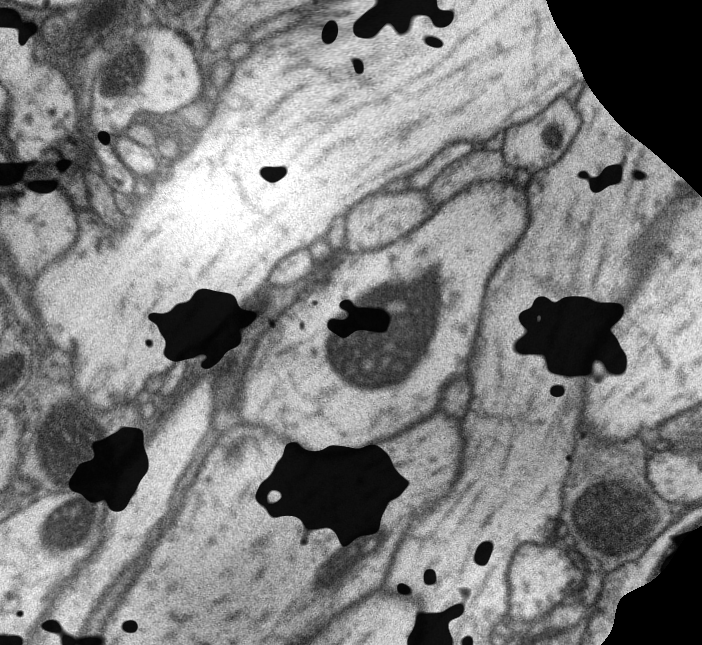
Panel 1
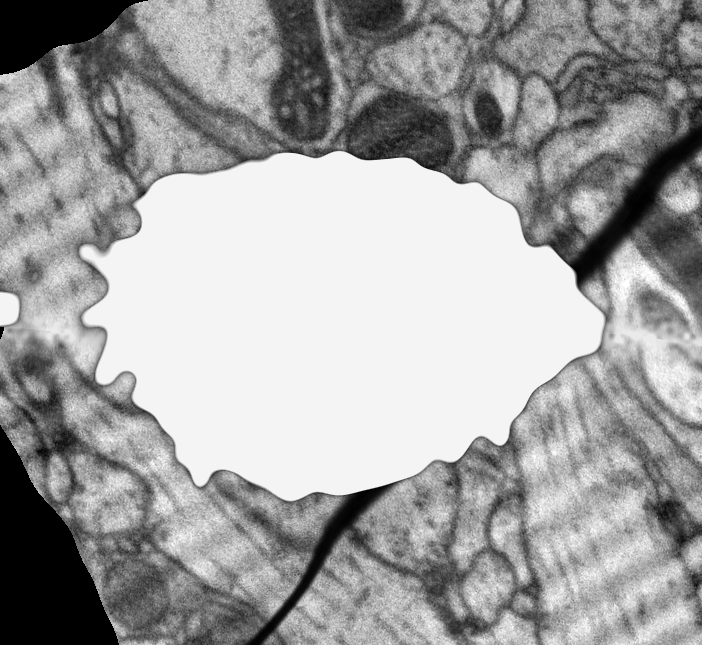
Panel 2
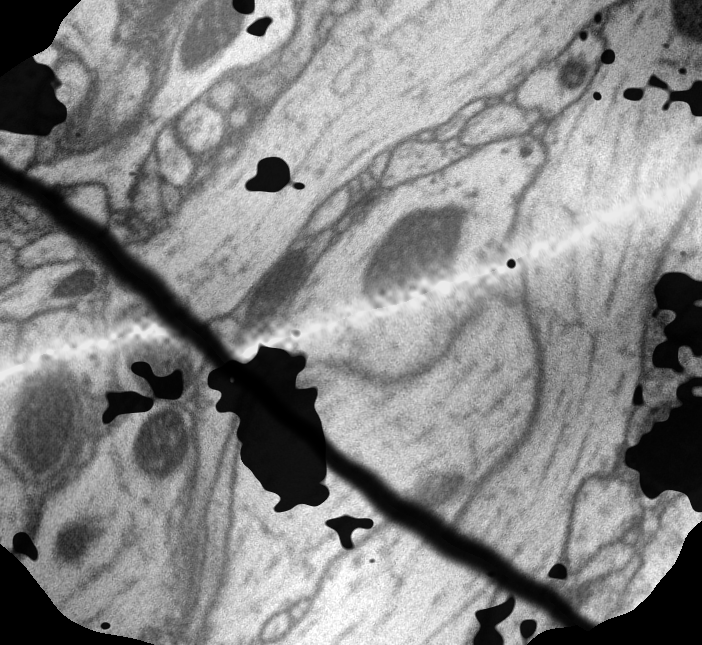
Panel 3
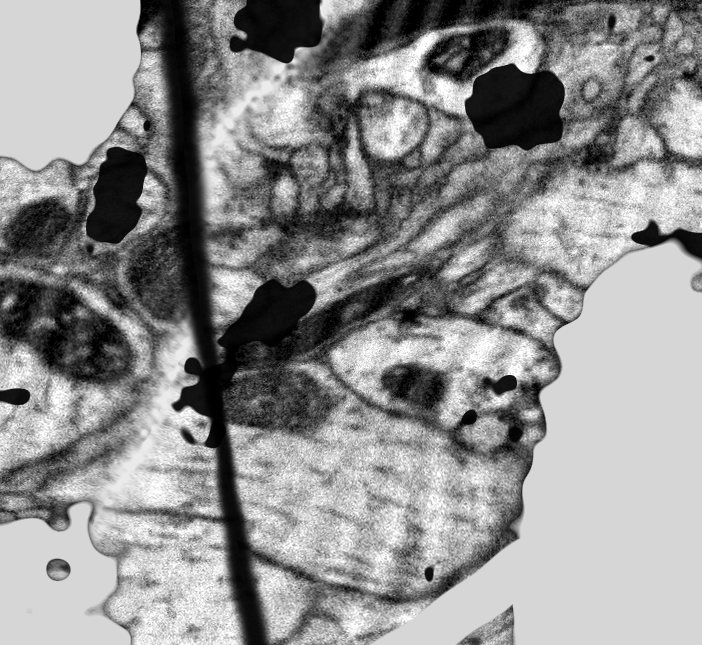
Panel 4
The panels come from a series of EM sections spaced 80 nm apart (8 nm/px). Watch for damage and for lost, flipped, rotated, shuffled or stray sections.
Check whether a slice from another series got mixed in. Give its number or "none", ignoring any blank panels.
none

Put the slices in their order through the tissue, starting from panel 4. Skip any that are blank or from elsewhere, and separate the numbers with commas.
4, 2, 3, 1

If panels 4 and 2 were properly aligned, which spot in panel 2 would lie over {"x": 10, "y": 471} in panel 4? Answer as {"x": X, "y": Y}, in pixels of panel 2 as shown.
{"x": 152, "y": 68}

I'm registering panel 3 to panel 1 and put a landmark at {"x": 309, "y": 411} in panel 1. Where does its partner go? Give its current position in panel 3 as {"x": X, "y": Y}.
{"x": 364, "y": 346}

